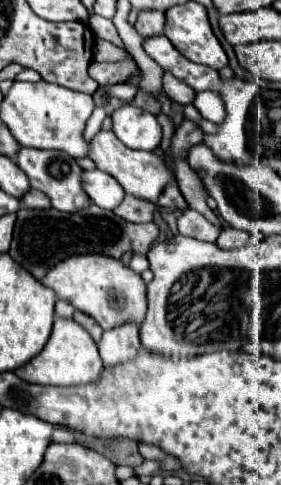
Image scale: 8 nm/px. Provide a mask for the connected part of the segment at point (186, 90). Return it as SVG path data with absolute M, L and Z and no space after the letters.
M164 73L164 91L168 93L170 99L174 99L174 101L178 101L182 105L192 103L194 95L196 95L194 89L190 89L186 83L174 79L170 73Z

